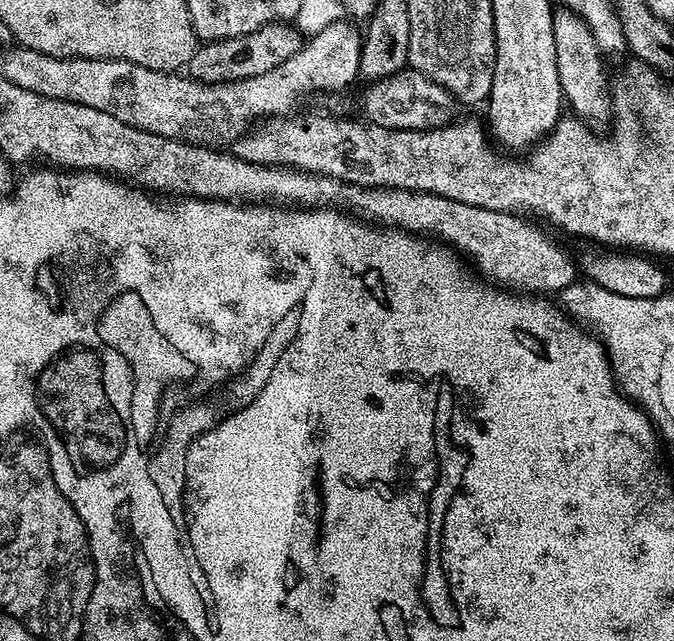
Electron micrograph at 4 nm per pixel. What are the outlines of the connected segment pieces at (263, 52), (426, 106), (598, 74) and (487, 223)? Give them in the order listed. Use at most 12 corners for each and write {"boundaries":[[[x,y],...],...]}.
{"boundaries":[[[291,23],[201,43],[186,72],[204,84],[254,78],[298,54]],[[405,66],[371,81],[363,119],[394,130],[453,123],[458,101]],[[553,11],[554,55],[567,107],[611,125],[605,57],[590,26]],[[471,204],[483,277],[524,294],[561,292],[577,267],[521,215]]]}

